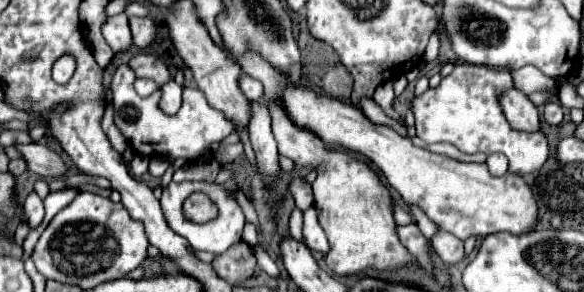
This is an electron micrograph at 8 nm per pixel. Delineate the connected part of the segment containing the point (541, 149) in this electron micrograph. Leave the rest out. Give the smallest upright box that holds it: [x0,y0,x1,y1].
[411,65,549,173]

